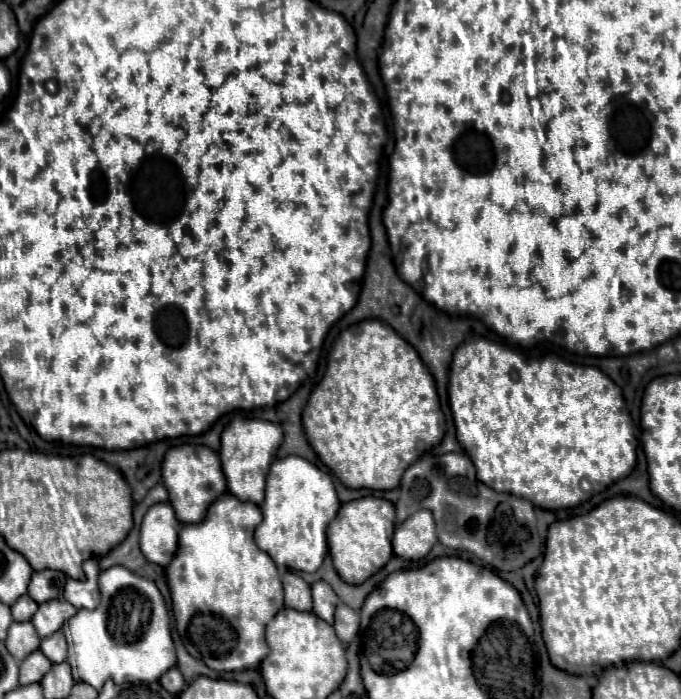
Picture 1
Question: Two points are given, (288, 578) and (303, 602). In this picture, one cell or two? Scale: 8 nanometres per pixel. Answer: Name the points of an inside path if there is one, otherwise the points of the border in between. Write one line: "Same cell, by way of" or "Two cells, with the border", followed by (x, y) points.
Same cell, by way of (302, 587)

